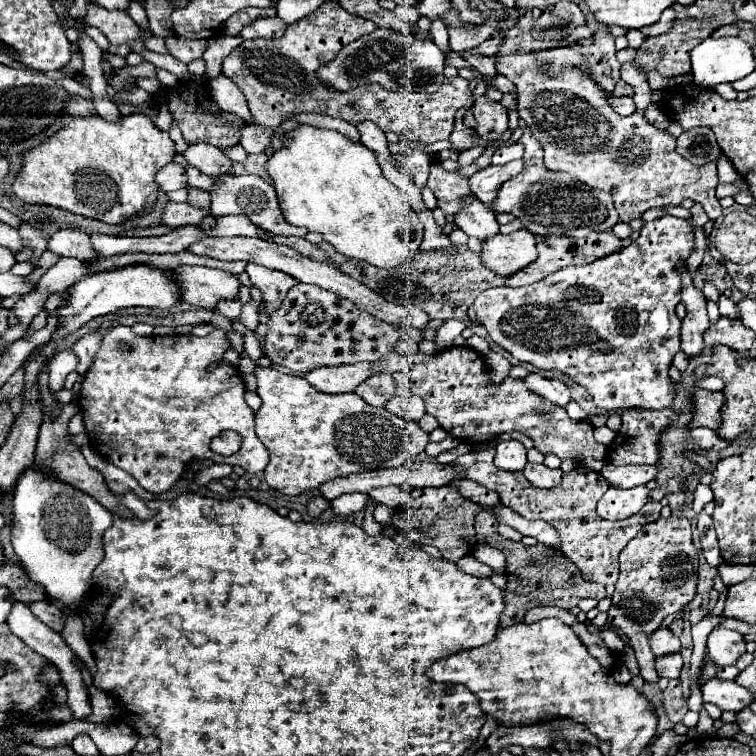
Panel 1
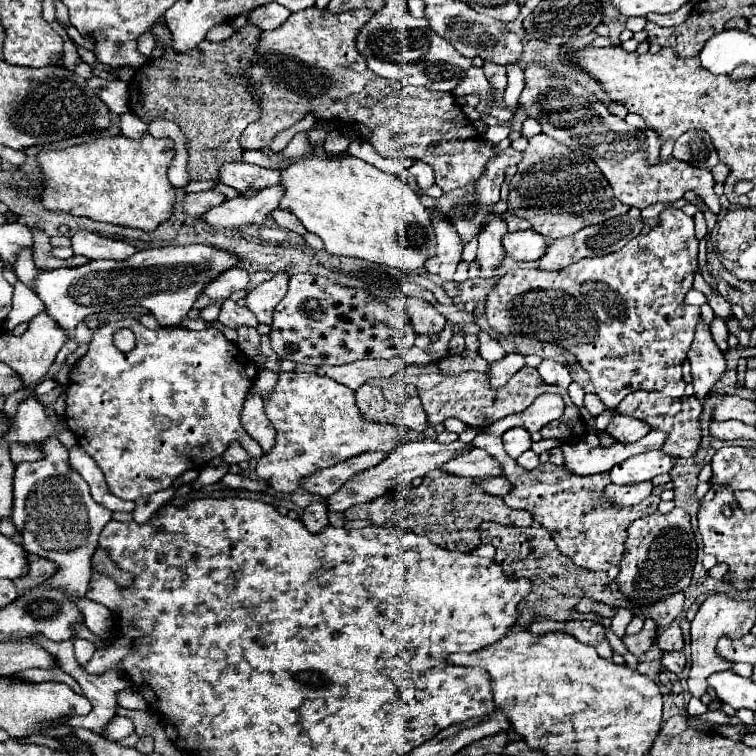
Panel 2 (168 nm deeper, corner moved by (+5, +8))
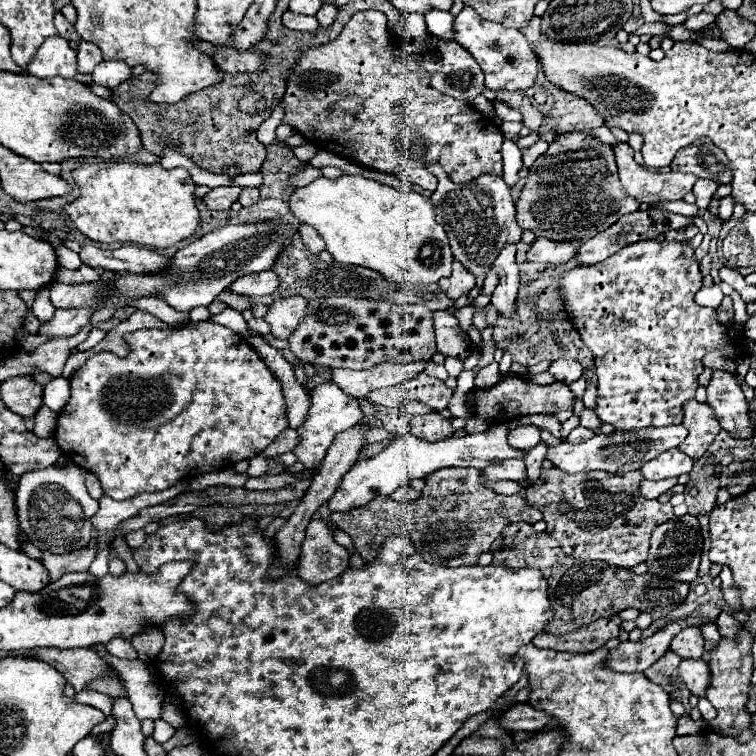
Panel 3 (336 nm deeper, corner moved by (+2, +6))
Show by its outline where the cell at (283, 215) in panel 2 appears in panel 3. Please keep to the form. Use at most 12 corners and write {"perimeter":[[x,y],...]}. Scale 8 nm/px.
{"perimeter":[[301,224],[299,236],[315,256],[325,250],[325,242],[313,226]]}

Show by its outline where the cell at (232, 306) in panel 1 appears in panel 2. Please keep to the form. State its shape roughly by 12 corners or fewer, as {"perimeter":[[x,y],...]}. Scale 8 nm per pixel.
{"perimeter":[[232,300],[222,302],[218,320],[226,328],[258,326],[254,314]]}

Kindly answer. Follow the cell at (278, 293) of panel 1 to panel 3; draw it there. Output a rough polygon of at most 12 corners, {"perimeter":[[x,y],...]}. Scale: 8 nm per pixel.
{"perimeter":[[301,296],[275,300],[265,320],[287,340],[305,318]]}

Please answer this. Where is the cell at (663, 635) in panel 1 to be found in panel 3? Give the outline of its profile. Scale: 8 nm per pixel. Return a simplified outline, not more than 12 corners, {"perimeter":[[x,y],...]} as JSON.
{"perimeter":[[699,628],[681,630],[671,650],[699,660],[705,652]]}

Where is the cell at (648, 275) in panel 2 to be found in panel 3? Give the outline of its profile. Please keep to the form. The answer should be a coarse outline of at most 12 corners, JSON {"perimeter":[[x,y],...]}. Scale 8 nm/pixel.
{"perimeter":[[687,242],[561,278],[595,414],[683,422],[701,358],[745,338],[695,304]]}

